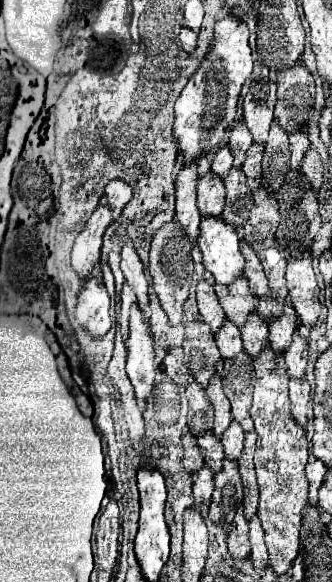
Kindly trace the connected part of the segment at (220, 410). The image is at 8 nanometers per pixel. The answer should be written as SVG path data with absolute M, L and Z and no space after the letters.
M218 374L212 376L206 392L208 392L208 398L210 398L212 406L214 406L214 430L212 432L214 432L216 438L222 438L224 430L232 422L232 414L230 414L230 402L228 402L224 390L222 390L222 382L220 382Z

